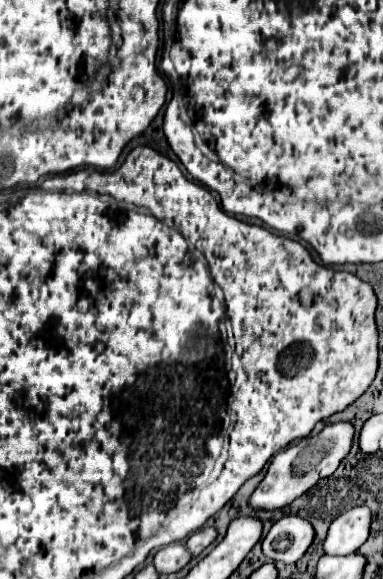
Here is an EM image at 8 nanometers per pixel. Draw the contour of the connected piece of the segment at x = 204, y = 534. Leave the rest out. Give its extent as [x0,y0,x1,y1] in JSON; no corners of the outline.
[186,528,216,556]

